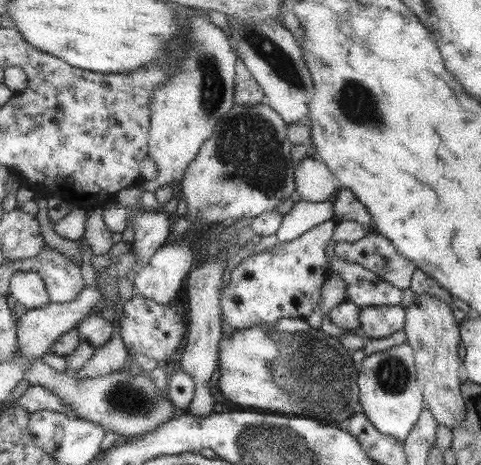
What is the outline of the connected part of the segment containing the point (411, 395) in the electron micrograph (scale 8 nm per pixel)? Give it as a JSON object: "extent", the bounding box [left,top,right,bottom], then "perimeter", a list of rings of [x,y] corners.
{"extent":[359,341,425,443],"perimeter":[[[405,341],[387,350],[366,355],[359,371],[359,388],[362,392],[362,413],[381,434],[403,443],[414,430],[425,408],[424,388],[419,384],[411,345]]]}

